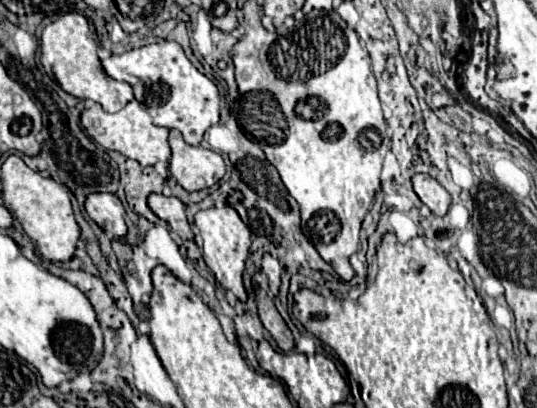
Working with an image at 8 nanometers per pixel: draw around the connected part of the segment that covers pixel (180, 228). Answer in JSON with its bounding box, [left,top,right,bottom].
[148,194,192,240]

